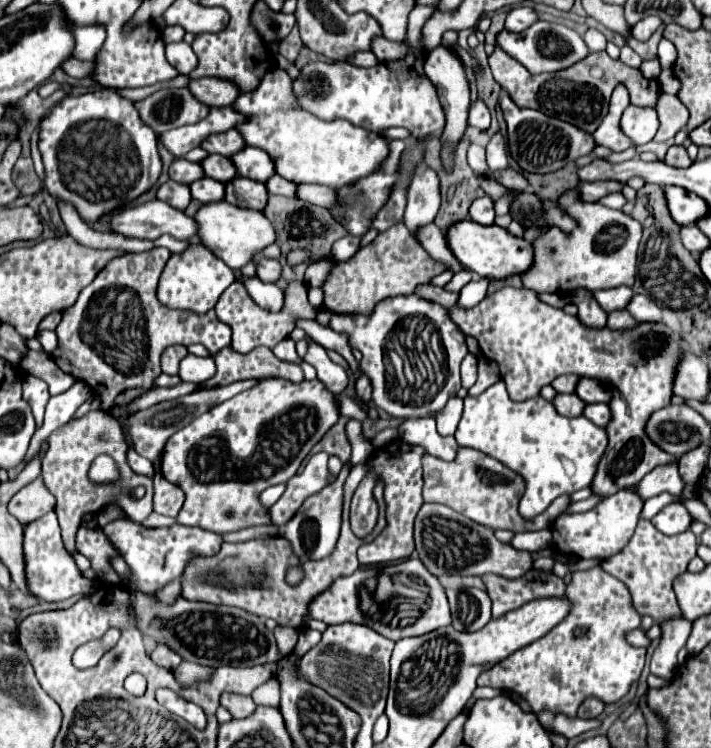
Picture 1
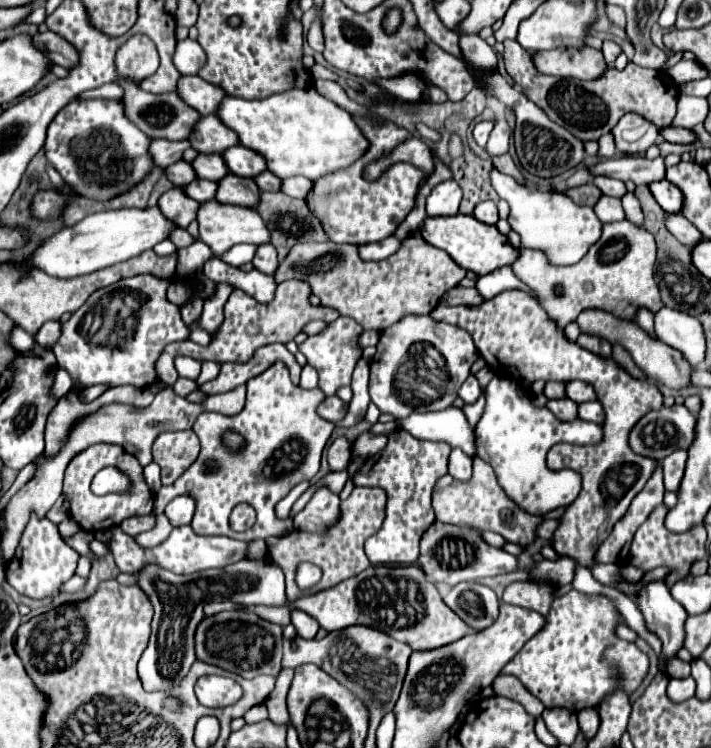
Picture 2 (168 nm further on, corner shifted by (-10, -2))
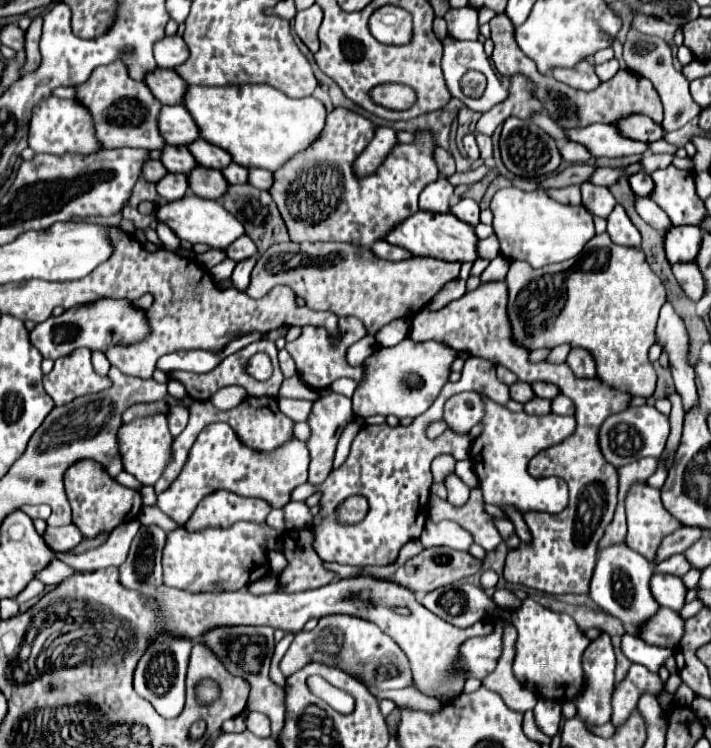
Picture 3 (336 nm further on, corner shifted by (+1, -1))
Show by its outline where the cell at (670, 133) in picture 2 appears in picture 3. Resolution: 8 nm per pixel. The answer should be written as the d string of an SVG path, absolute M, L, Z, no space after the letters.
M646 115L622 117L616 123L616 127L618 127L622 137L636 139L636 141L646 141L646 143L658 141L658 139L662 139L666 135L664 129L660 125L654 125L654 121L650 121L650 117L646 117Z

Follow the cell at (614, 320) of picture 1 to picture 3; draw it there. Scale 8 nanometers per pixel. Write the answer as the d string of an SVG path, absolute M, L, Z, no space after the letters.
M560 345L560 347L556 347L556 349L552 349L550 353L548 353L548 357L546 357L546 361L550 361L550 363L564 363L566 361L566 357L568 357L568 345Z

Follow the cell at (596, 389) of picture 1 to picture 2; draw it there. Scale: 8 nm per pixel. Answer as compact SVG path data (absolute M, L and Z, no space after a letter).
M573 380L573 382L567 382L567 398L581 404L581 402L597 400L597 394L595 394L595 388L591 384L585 384L581 380Z

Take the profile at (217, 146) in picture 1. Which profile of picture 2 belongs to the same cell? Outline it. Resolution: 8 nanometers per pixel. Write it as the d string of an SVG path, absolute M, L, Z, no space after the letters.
M215 114L201 118L189 140L191 146L203 154L223 154L227 148L239 144L239 136L229 130Z

